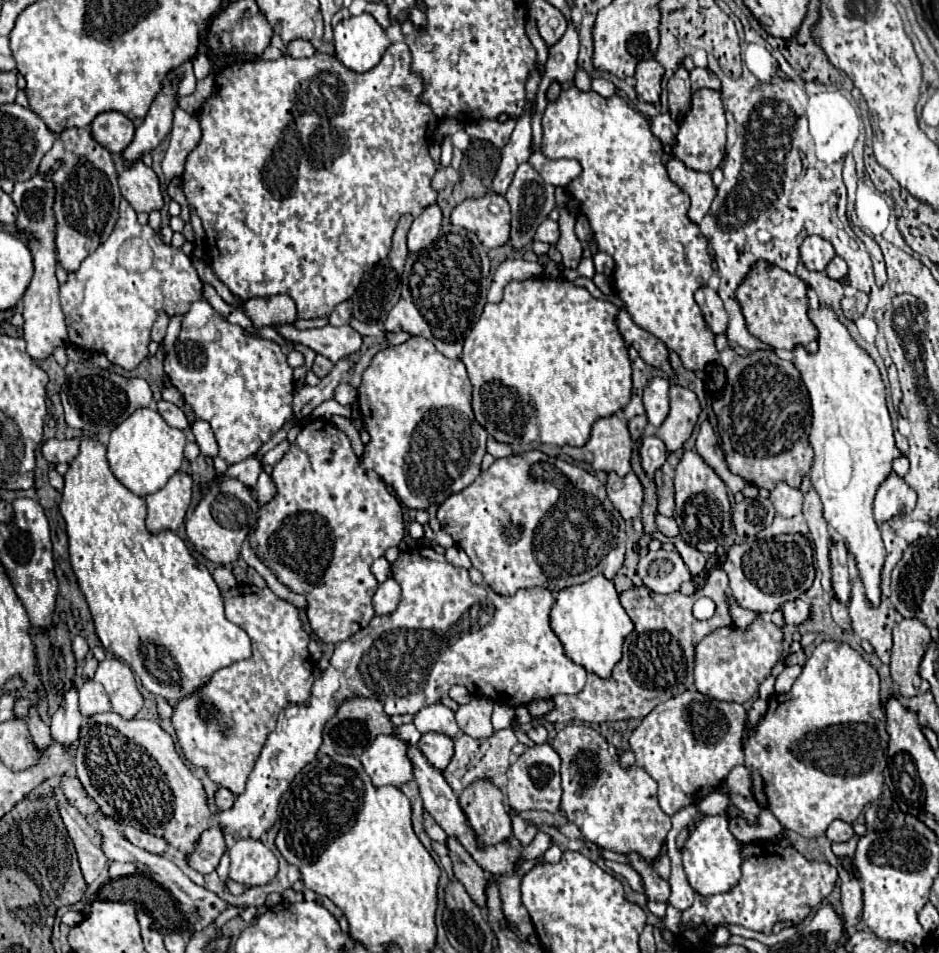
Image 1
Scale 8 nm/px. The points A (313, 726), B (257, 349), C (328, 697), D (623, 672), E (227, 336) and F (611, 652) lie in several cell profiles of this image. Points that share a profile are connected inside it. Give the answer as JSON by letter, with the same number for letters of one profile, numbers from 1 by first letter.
{"A":1,"B":2,"C":1,"D":3,"E":2,"F":4}

